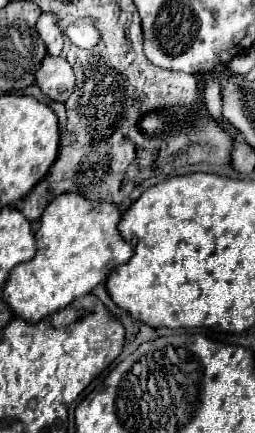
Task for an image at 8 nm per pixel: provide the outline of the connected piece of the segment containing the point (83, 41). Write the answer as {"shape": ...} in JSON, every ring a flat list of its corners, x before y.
{"shape":[[77,20,65,28,65,36,79,48,93,48,97,44,97,30,89,20]]}

